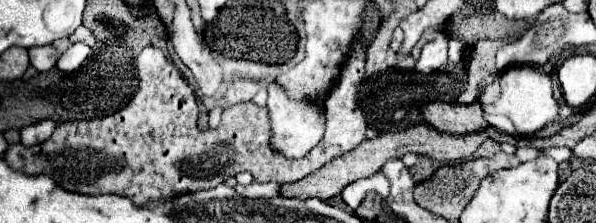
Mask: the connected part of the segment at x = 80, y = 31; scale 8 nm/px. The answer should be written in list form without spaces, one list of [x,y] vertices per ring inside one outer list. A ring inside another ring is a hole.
[[[80,25],[72,35],[70,35],[70,43],[86,43],[86,45],[94,45],[96,43],[96,37],[92,35],[90,29],[86,29],[84,25]]]

